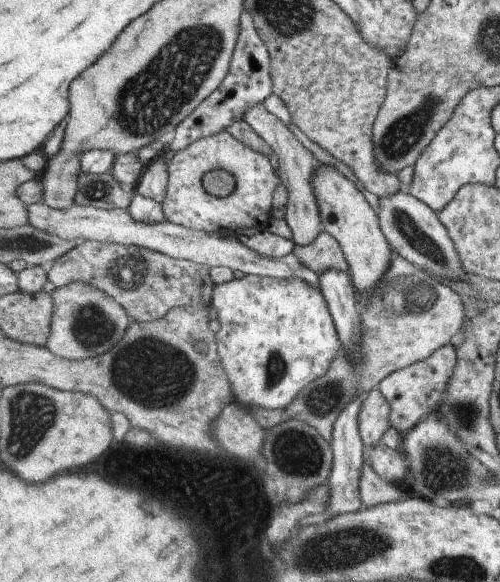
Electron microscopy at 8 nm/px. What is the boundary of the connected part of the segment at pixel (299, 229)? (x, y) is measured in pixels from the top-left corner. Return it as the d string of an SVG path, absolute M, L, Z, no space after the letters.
M264 105L249 109L243 117L253 131L259 135L273 150L279 161L279 176L281 183L289 193L289 203L286 207L286 215L283 218L291 231L291 238L295 245L305 246L312 243L324 231L323 219L319 209L319 203L313 193L311 176L318 163L309 151L296 139L296 135L286 127L286 124L269 112Z

